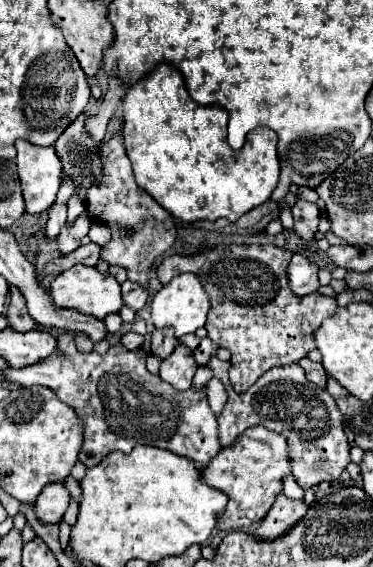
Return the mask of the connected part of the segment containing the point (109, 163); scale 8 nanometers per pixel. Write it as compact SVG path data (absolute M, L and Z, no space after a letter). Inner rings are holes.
M115 137L109 143L101 145L101 161L103 161L103 179L99 185L105 185L105 189L89 189L87 193L87 211L93 219L105 221L111 227L111 241L103 247L101 259L105 259L111 265L121 265L127 269L129 279L137 281L141 285L149 285L149 271L153 267L153 261L157 255L165 253L175 237L177 237L177 227L173 217L159 207L147 191L143 191L133 175L131 161L125 155L125 145L123 137ZM125 229L133 229L133 237L123 237Z

